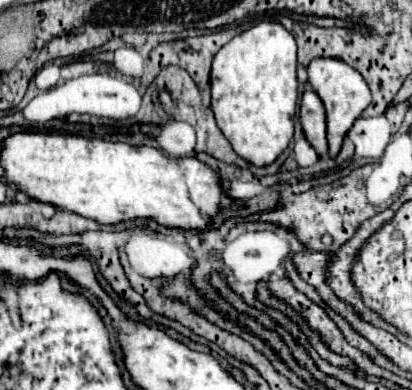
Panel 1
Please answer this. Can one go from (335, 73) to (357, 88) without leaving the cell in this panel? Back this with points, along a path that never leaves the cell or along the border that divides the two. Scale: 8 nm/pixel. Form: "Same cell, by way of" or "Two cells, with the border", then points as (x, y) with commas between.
Same cell, by way of (346, 77)

